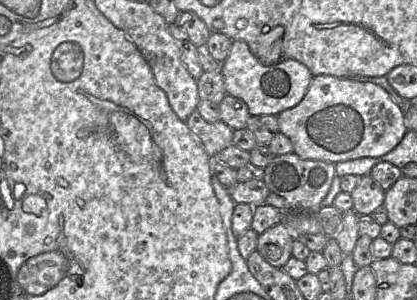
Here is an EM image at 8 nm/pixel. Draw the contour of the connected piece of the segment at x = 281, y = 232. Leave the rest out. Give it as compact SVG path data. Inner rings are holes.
M283 222L259 235L256 250L271 266L282 268L292 257L293 231Z

